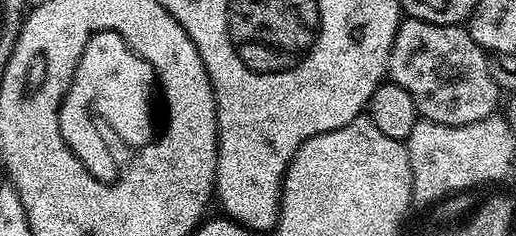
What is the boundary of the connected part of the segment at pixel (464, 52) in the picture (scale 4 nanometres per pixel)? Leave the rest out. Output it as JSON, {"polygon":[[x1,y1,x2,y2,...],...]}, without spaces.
{"polygon":[[403,17,396,28,390,53,389,81,395,82,416,104,427,122,463,126,495,113,500,91,488,72,488,55,461,25,441,26]]}

